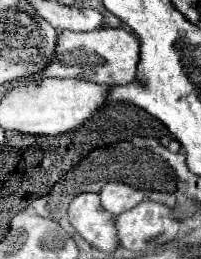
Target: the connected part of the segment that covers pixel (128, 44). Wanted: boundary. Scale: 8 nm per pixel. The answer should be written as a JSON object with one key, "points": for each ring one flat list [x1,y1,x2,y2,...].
{"points":[[99,29,99,31,91,31,91,33,75,33,75,31,63,31,59,33,59,45,55,51,55,61,51,61,51,65,43,71,43,75,35,75,33,79,39,77,73,77,73,79,87,79,91,83,99,83,99,85,127,85,133,83,137,77,137,63,139,63,139,39,127,31,127,29]]}

